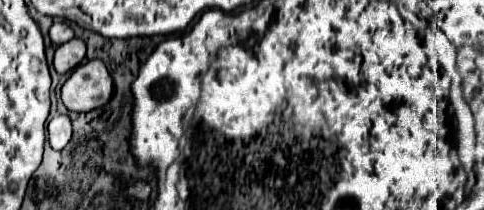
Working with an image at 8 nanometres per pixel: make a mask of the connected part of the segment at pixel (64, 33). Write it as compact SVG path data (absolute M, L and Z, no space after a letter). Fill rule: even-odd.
M57 22L57 24L53 24L53 26L51 26L49 36L51 36L51 42L59 46L59 44L63 44L63 42L71 40L75 34L73 34L73 28L71 28L67 22Z

